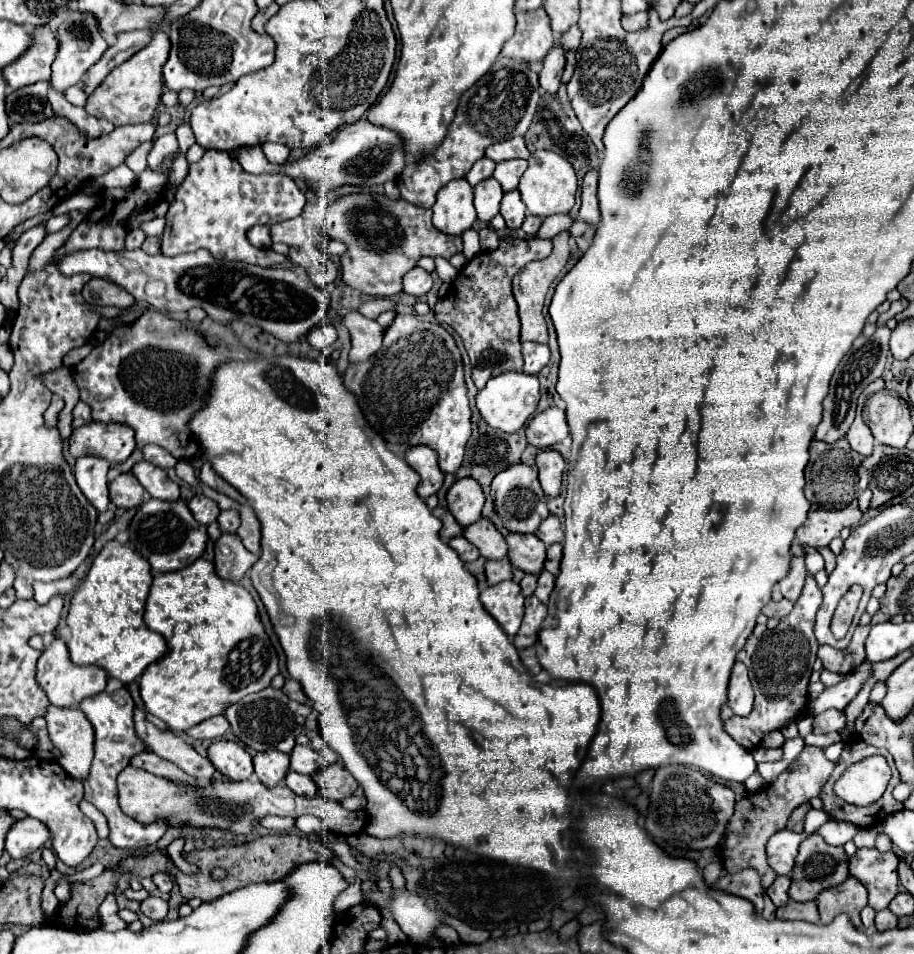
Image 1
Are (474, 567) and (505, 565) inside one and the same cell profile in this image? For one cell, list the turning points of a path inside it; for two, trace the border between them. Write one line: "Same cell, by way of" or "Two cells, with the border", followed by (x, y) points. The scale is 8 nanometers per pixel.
Two cells, with the border (486, 560), (484, 571), (486, 574), (488, 585)

